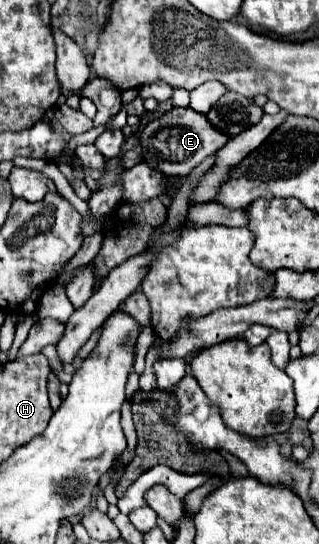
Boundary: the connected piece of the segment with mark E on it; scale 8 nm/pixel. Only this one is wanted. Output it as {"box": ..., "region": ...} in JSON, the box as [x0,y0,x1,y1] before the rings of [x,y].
{"box":[139,107,227,177],"region":[[[173,107],[169,113],[147,121],[139,133],[143,163],[147,163],[155,171],[161,171],[167,177],[189,175],[189,171],[195,165],[199,165],[207,155],[221,149],[227,143],[227,139],[227,135],[219,133],[209,125],[205,115],[193,111],[191,107]]]}

